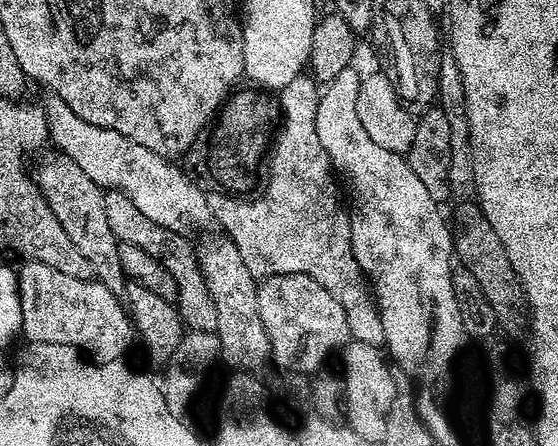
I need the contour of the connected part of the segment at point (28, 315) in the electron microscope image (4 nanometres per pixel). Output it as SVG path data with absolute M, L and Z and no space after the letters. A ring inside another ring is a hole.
M24 260L18 266L19 298L21 299L22 336L31 343L61 343L71 345L74 349L90 355L96 362L118 361L126 358L127 348L133 341L133 326L124 302L94 279L73 279L45 263Z

